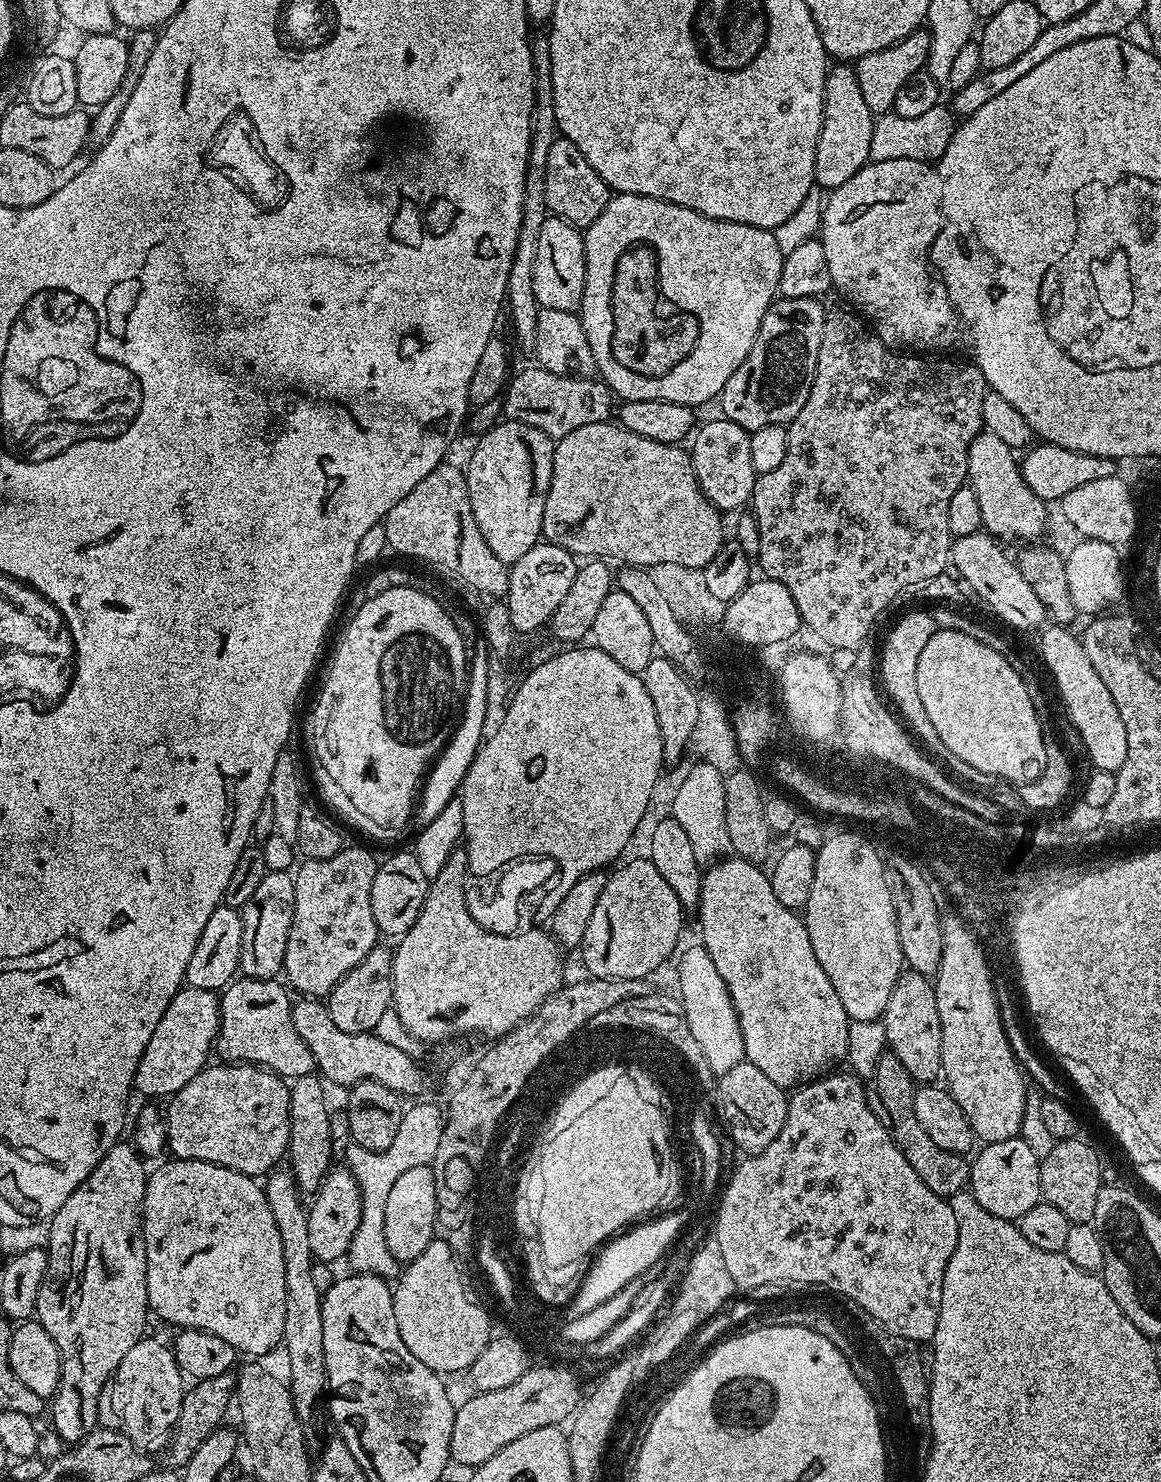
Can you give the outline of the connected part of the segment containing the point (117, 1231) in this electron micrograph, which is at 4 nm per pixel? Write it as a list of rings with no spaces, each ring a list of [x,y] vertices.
[[[116,1143],[104,1155],[102,1162],[98,1162],[98,1166],[94,1166],[94,1170],[81,1182],[78,1190],[74,1190],[74,1194],[70,1194],[70,1198],[66,1198],[66,1202],[62,1202],[62,1206],[53,1214],[50,1223],[47,1225],[47,1227],[49,1226],[48,1244],[46,1243],[48,1265],[46,1266],[46,1274],[42,1278],[42,1286],[36,1295],[34,1316],[46,1330],[46,1334],[50,1334],[50,1338],[54,1338],[54,1342],[58,1346],[60,1381],[56,1387],[55,1396],[51,1397],[50,1400],[50,1412],[52,1408],[52,1422],[50,1424],[57,1435],[61,1437],[63,1443],[68,1446],[79,1444],[81,1440],[84,1440],[92,1433],[93,1428],[97,1427],[98,1398],[109,1387],[110,1381],[119,1368],[119,1363],[122,1362],[122,1358],[133,1349],[135,1343],[138,1343],[146,1336],[144,1327],[148,1324],[148,1316],[150,1317],[148,1306],[148,1255],[146,1254],[146,1242],[144,1241],[144,1195],[148,1185],[148,1172],[146,1167],[144,1168],[144,1165],[146,1165],[145,1158],[133,1148],[131,1143],[124,1143]]]

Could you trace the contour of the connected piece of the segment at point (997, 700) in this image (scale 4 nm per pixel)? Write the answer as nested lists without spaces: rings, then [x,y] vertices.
[[[941,628],[926,642],[922,658],[918,658],[918,698],[926,706],[926,715],[934,722],[938,738],[946,742],[950,754],[958,754],[973,773],[997,776],[1000,780],[1013,780],[1016,786],[1033,784],[1044,773],[1048,764],[1042,721],[1035,712],[1027,685],[1011,665],[1011,659],[992,650],[983,642],[959,633],[958,630]]]

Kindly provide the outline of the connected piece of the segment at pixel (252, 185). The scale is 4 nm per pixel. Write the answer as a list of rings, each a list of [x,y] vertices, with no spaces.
[[[231,108],[216,126],[216,134],[212,134],[210,142],[206,142],[199,162],[205,170],[210,164],[216,164],[218,170],[224,170],[224,174],[232,174],[242,188],[243,201],[260,202],[266,200],[266,192],[270,192],[270,212],[280,210],[282,194],[288,186],[288,176],[274,158],[262,158],[260,141],[254,131],[254,120],[248,112],[238,112],[236,108]]]

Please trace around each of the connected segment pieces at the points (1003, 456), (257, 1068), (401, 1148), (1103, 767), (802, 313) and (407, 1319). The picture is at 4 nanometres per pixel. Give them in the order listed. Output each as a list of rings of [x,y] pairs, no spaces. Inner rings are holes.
[[[981,430],[974,442],[970,442],[967,483],[974,494],[978,494],[982,528],[988,535],[1001,541],[1024,540],[1020,542],[1032,542],[1039,537],[1036,535],[1043,530],[1048,520],[1045,501],[1037,498],[1030,486],[1026,486],[1020,473],[1020,460],[1013,448],[987,430]]]
[[[243,1062],[209,1063],[182,1090],[167,1101],[167,1151],[177,1160],[201,1160],[263,1178],[287,1157],[290,1142],[290,1094],[285,1077],[259,1064]]]
[[[416,1104],[405,1107],[402,1126],[398,1126],[398,1134],[394,1142],[386,1146],[386,1150],[375,1152],[366,1150],[356,1143],[349,1143],[346,1166],[351,1169],[362,1194],[362,1222],[358,1222],[358,1230],[348,1247],[347,1263],[352,1263],[351,1271],[370,1272],[374,1276],[392,1278],[397,1275],[398,1261],[390,1254],[390,1246],[386,1246],[386,1201],[394,1182],[406,1170],[414,1166],[429,1166],[438,1151],[444,1130],[445,1109],[436,1104]]]
[[[1049,623],[1039,633],[1040,656],[1056,679],[1060,700],[1092,759],[1091,767],[1097,772],[1116,772],[1122,762],[1126,762],[1126,726],[1122,726],[1122,714],[1118,714],[1118,706],[1114,706],[1110,690],[1106,690],[1102,678],[1098,678],[1098,670],[1094,670],[1094,666],[1090,666],[1090,658],[1086,658],[1083,639],[1077,633],[1075,636],[1072,630],[1063,624]]]
[[[780,298],[766,310],[750,354],[744,359],[742,366],[738,366],[734,374],[730,374],[730,382],[726,382],[726,386],[720,391],[718,405],[720,404],[719,411],[724,418],[736,422],[748,433],[762,430],[762,426],[771,424],[791,424],[798,410],[802,410],[814,382],[818,346],[822,346],[822,326],[826,315],[826,308],[820,303],[816,298]]]
[[[433,1238],[430,1246],[426,1246],[426,1250],[405,1267],[408,1269],[399,1273],[392,1294],[394,1318],[398,1318],[402,1342],[406,1342],[414,1358],[441,1374],[471,1369],[485,1339],[484,1315],[468,1304],[460,1291],[449,1259],[450,1249],[446,1241]]]

